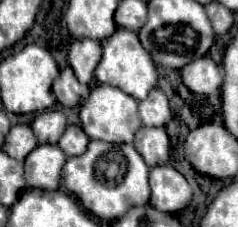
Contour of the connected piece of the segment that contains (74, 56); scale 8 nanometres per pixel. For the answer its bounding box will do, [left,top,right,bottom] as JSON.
[68,39,100,83]

